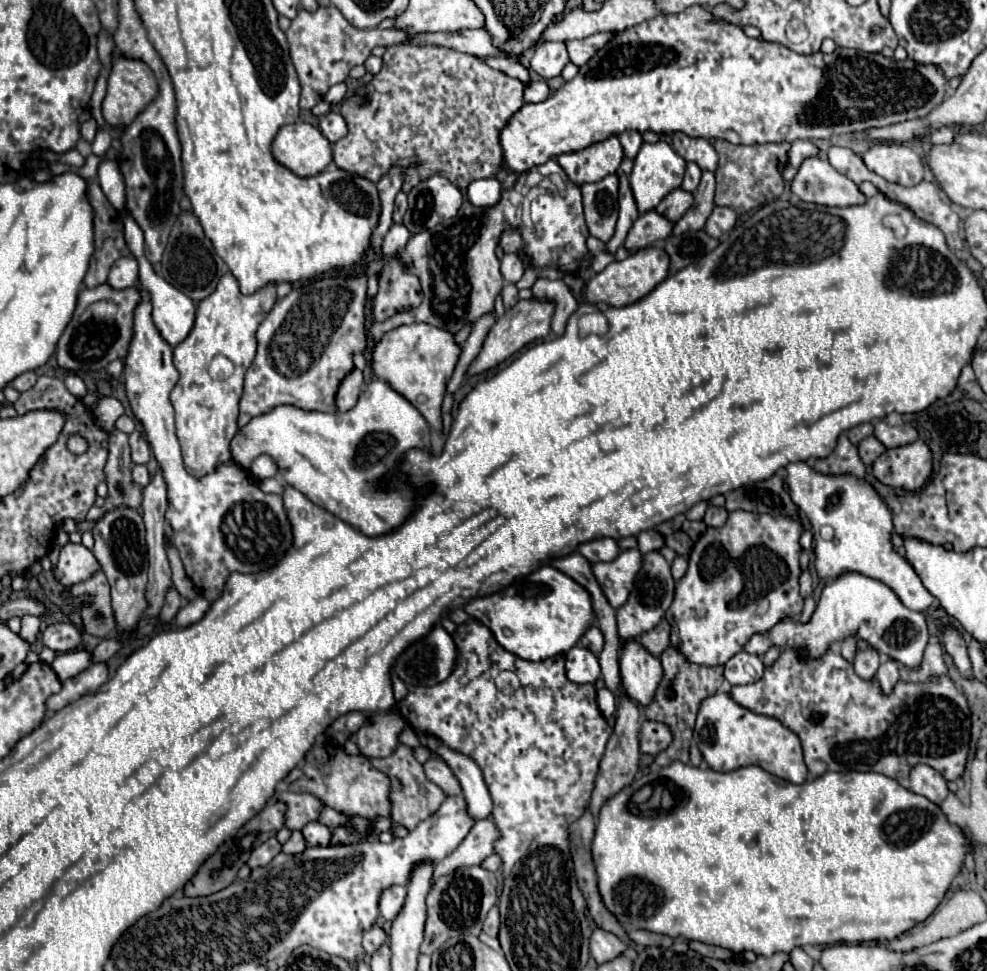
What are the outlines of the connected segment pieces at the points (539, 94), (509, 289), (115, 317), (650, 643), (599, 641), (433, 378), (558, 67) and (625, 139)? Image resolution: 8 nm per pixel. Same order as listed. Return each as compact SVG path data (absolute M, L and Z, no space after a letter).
M528 82L526 90L524 90L524 102L530 102L530 98L534 102L544 102L544 98L548 98L550 90L546 86L546 82Z
M514 284L504 286L504 290L502 290L502 298L504 298L504 308L510 310L510 308L518 302L518 288L516 288Z
M100 284L94 288L82 288L78 294L78 306L68 322L64 334L56 346L58 366L64 370L88 370L100 372L112 360L124 360L128 356L128 346L134 334L134 310L142 300L136 286L116 290L110 284Z
M660 622L654 630L650 630L648 634L640 636L640 644L656 658L660 658L660 654L670 646L668 642L670 638L670 626L666 622Z
M590 626L590 628L584 632L584 636L580 638L580 646L592 650L592 652L598 656L600 650L604 648L604 634L600 632L600 628L598 628L598 626Z
M408 324L398 326L384 334L384 338L372 350L372 368L378 378L384 378L396 392L404 394L424 414L432 430L442 430L440 406L456 362L460 358L460 346L454 342L454 334L430 324Z
M542 42L532 56L532 70L544 80L560 76L562 68L570 62L564 42Z
M626 130L626 132L622 132L618 138L620 138L620 142L622 142L624 154L626 154L630 160L634 160L636 154L638 154L638 150L640 150L640 146L642 146L642 134L636 132L636 130Z

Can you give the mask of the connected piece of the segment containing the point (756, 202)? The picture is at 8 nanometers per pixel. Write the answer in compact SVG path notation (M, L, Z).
M716 140L714 144L718 152L718 168L716 168L716 206L734 208L736 214L750 212L752 208L764 206L776 200L784 192L782 170L788 164L790 144L754 144L754 146L736 146L726 140Z

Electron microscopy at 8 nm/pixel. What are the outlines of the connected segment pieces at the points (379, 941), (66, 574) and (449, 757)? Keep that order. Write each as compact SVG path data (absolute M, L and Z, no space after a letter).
M372 926L366 934L364 934L364 940L362 940L362 946L364 946L364 950L366 950L366 954L372 954L372 952L376 952L384 942L386 942L386 932L380 928L380 926Z
M68 542L60 550L60 560L54 576L62 586L74 586L88 580L96 570L100 570L100 564L92 550L88 550L84 544Z
M420 738L420 742L426 748L440 754L444 758L444 762L450 766L456 780L460 782L462 796L468 804L468 814L474 820L488 818L492 812L492 800L488 794L488 788L484 786L484 778L480 774L480 768L476 766L476 762L472 762L472 758L464 758L464 754L456 754L454 750L448 750L446 746L440 746L440 742L436 742L436 738Z

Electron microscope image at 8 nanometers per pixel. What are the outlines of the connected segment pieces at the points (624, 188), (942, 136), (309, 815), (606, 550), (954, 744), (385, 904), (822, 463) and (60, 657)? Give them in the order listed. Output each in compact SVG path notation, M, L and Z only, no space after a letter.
M620 174L620 200L618 200L618 202L620 202L620 216L618 216L618 222L616 222L616 232L614 232L612 240L606 244L610 252L616 252L618 246L624 244L630 226L632 226L634 220L640 216L626 174Z
M944 128L944 130L936 130L932 136L930 136L932 144L952 144L954 140L954 130L952 128Z
M288 790L286 792L276 792L274 800L284 800L288 804L288 810L286 810L286 828L290 828L290 830L302 830L308 822L318 820L320 810L324 806L324 802L318 796L314 796L314 794L294 794L294 792L288 792Z
M598 538L598 540L592 540L592 542L586 542L578 548L580 554L584 554L592 564L596 562L610 562L618 556L620 548L618 548L618 542L614 538Z
M790 648L782 650L782 656L764 670L764 676L746 686L732 686L728 694L736 704L752 710L754 714L764 714L780 720L786 728L800 736L804 748L804 762L808 772L818 778L828 770L860 770L860 772L880 772L894 780L908 778L910 768L916 764L928 764L940 772L946 780L958 780L966 766L968 742L970 742L970 710L964 694L954 686L950 676L930 678L926 682L904 682L900 680L892 694L882 694L876 678L862 680L850 662L840 654L828 650L824 656L804 662Z
M390 886L388 890L382 892L380 914L392 922L398 916L398 912L402 910L404 900L406 900L406 888L404 886Z
M846 434L838 436L838 444L826 458L812 458L812 468L816 468L822 474L854 474L858 478L864 478L866 466L858 456L858 448L848 440Z
M80 646L76 650L56 654L56 658L52 662L52 668L56 670L58 678L64 682L68 678L74 678L82 670L86 670L90 664L92 664L92 650Z

